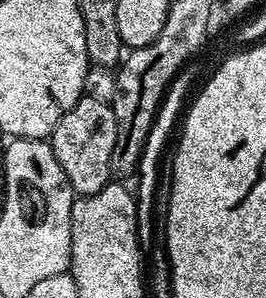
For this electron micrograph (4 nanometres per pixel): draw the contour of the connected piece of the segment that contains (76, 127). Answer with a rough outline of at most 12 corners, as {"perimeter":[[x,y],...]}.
{"perimeter":[[82,95],[51,133],[77,196],[114,179],[112,104]]}

